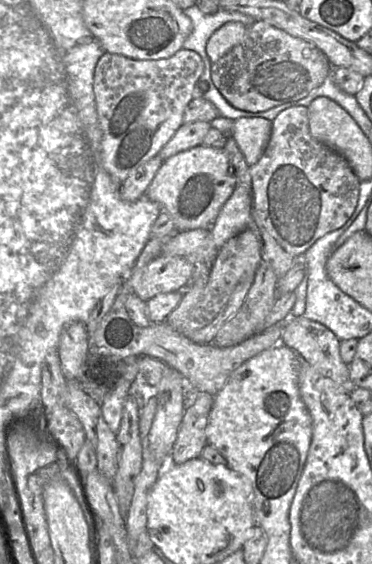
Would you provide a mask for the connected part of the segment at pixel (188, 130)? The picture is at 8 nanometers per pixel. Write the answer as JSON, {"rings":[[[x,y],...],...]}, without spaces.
{"rings":[[[206,121],[182,124],[161,149],[159,155],[163,160],[166,160],[179,152],[202,145],[203,139],[210,128],[210,122]]]}

